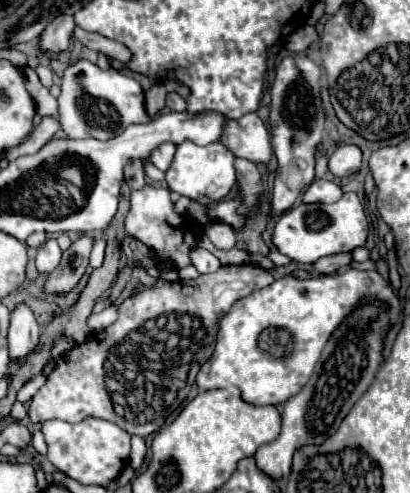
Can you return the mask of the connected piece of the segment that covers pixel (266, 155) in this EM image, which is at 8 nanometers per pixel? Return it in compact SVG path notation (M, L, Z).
M248 113L236 121L226 119L220 143L236 157L244 157L254 163L268 163L272 155L270 133L256 113Z

